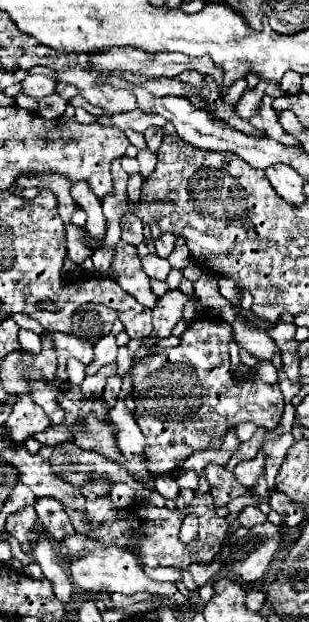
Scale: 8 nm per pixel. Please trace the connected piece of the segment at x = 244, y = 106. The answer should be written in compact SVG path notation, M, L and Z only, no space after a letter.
M260 80L256 88L246 88L246 90L244 90L244 94L240 96L240 100L238 100L238 104L236 104L236 114L238 114L242 120L248 120L248 118L252 118L252 116L258 114L264 96L276 98L276 96L280 96L280 94L284 94L284 92L280 92L278 84L268 84L266 80Z

